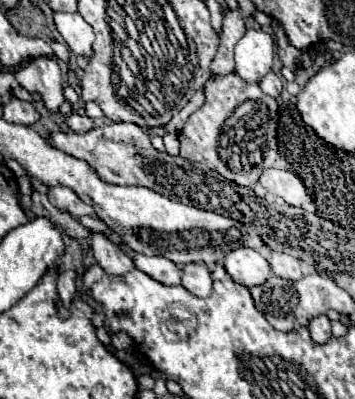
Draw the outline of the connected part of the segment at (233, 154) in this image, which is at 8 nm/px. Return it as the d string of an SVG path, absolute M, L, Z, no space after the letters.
M236 73L210 77L204 85L206 103L194 111L180 131L180 157L204 163L228 181L250 187L278 157L276 115L278 103L262 93L256 83L244 83Z

